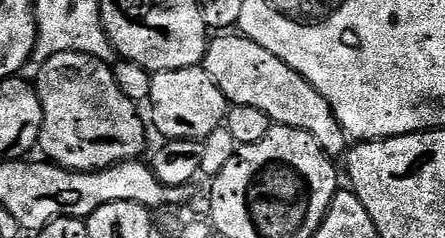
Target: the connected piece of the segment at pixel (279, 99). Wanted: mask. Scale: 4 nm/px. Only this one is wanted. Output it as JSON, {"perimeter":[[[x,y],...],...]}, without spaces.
{"perimeter":[[[236,32],[221,33],[209,41],[202,68],[210,76],[210,80],[214,80],[214,84],[218,84],[218,88],[231,105],[259,108],[262,112],[266,112],[266,116],[272,118],[275,125],[289,126],[314,136],[314,140],[318,140],[324,153],[333,160],[343,159],[347,155],[350,149],[350,139],[342,128],[342,124],[338,124],[330,104],[326,104],[322,95],[301,74],[294,72],[294,68],[290,68],[282,60],[278,60],[278,56],[274,56],[274,52],[266,52],[266,48],[262,48],[262,44],[254,44],[254,40],[245,38]]]}

